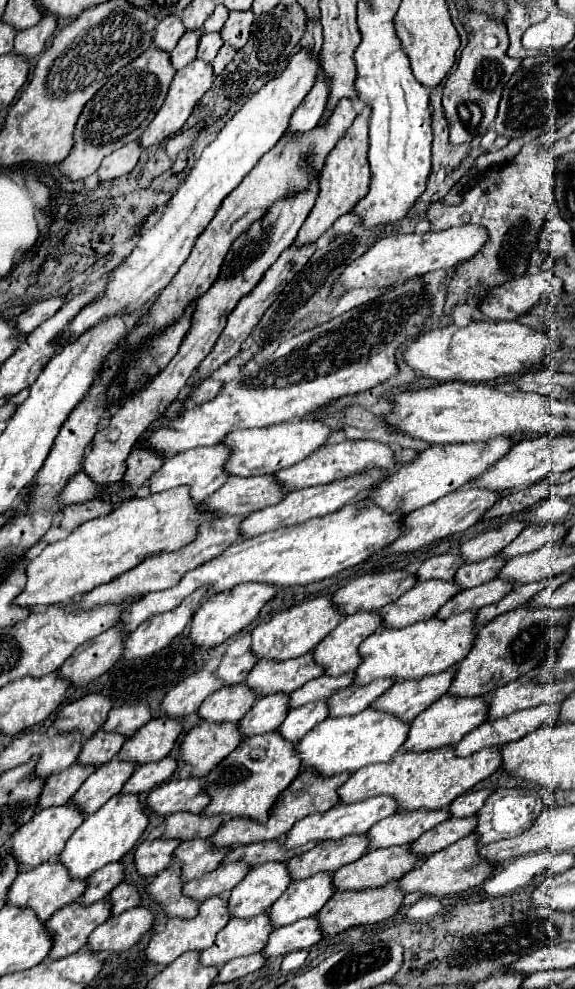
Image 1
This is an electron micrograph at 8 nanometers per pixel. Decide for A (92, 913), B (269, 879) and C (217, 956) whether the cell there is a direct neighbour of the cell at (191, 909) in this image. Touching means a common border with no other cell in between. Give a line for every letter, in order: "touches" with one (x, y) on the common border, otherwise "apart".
A: apart
B: apart
C: apart

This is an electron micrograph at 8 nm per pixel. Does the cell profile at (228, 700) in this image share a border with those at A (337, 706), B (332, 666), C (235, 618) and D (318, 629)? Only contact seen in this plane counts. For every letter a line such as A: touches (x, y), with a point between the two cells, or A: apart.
A: apart
B: apart
C: apart
D: apart

